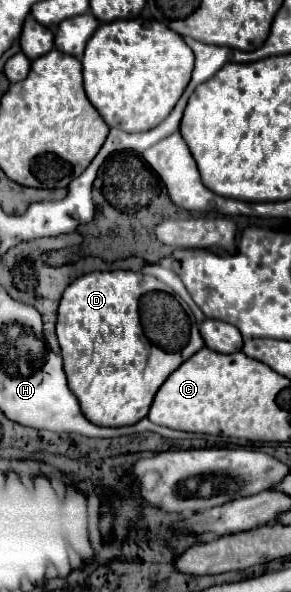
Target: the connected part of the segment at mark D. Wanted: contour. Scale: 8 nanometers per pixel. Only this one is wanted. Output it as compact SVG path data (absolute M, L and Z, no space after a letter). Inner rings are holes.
M113 270L79 276L63 292L57 318L63 368L85 418L97 426L131 426L143 420L161 384L199 350L187 346L181 352L165 352L145 338L139 320L139 298L155 290L171 292L153 276Z

